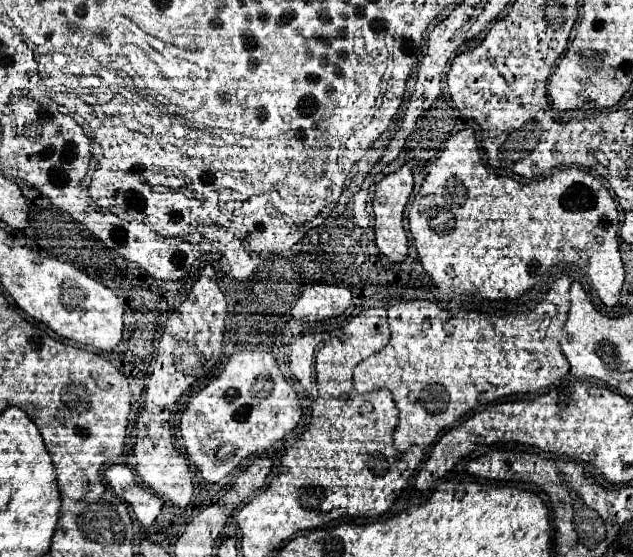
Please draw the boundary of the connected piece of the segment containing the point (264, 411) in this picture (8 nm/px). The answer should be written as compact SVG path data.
M240 351L234 353L220 377L188 403L180 431L186 453L210 483L224 479L248 455L268 449L290 433L302 417L296 391L286 383L270 353Z

